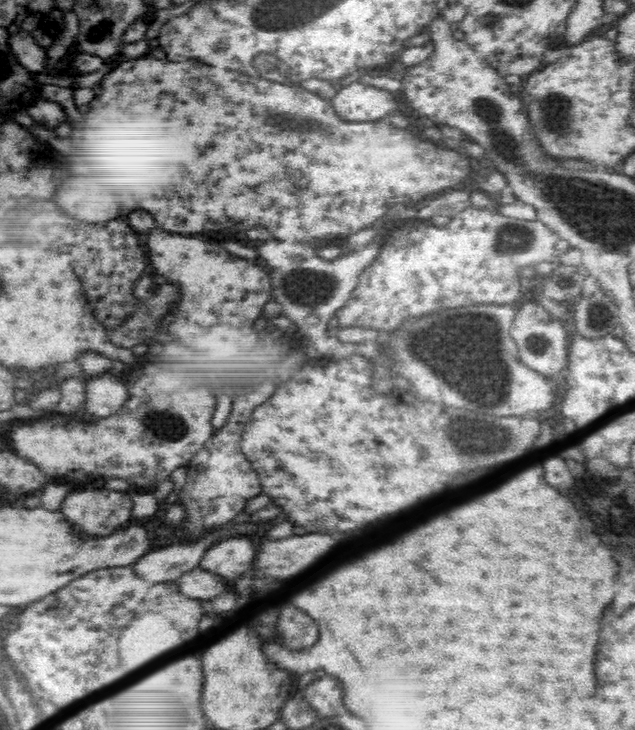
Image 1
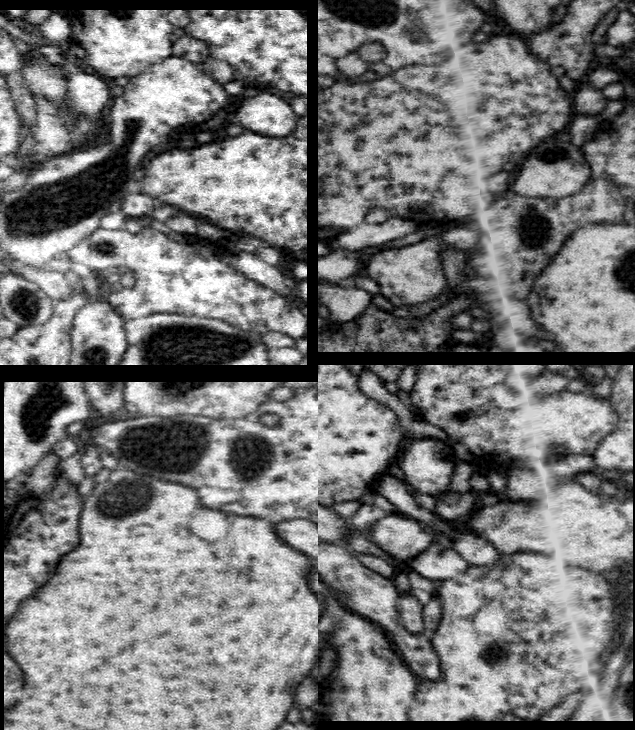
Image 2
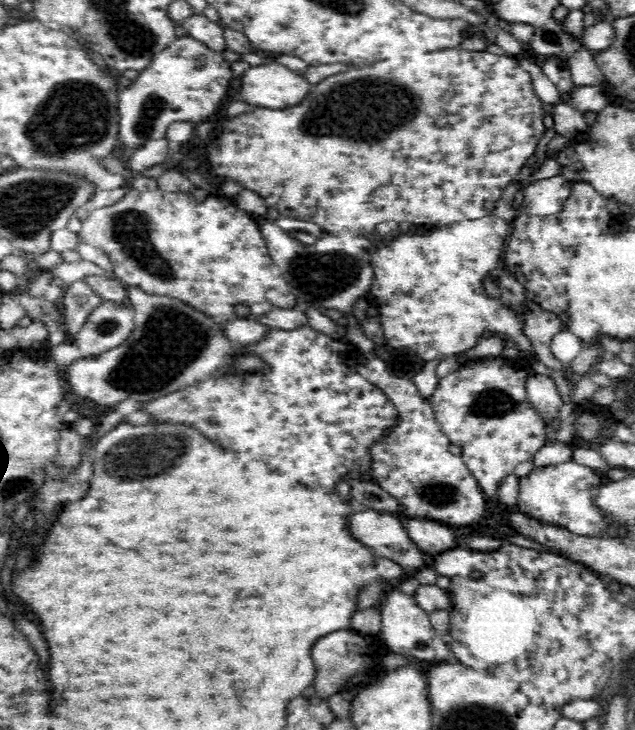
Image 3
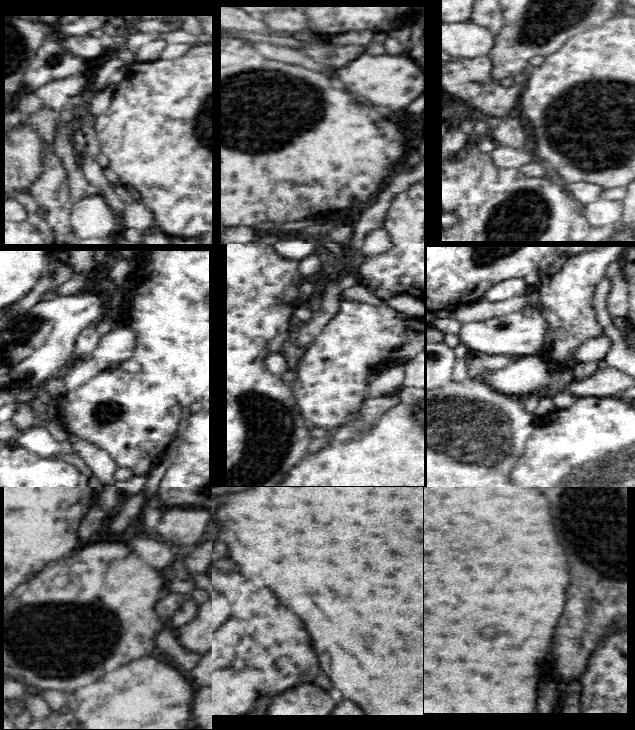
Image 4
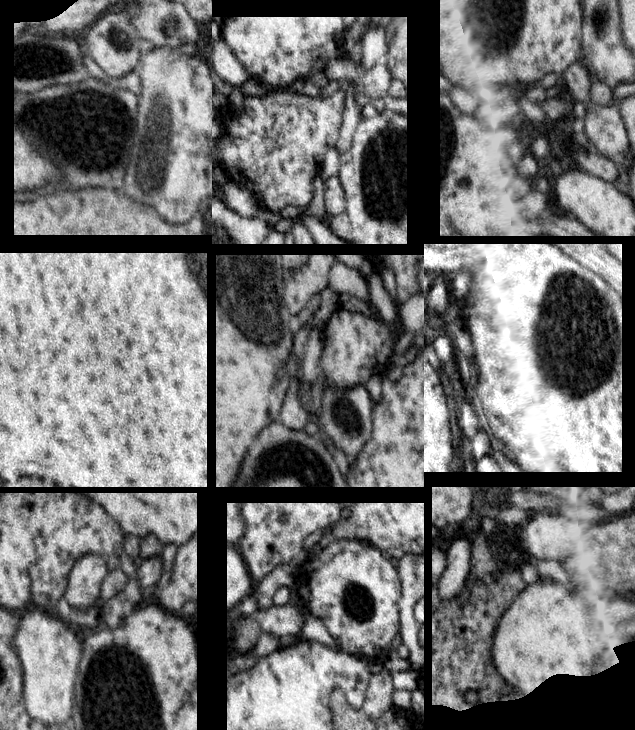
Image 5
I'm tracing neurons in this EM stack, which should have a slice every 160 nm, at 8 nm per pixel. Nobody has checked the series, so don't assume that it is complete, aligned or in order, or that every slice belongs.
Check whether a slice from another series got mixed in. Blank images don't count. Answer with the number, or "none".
none

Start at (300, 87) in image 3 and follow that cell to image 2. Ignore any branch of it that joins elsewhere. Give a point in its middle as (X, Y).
(267, 113)

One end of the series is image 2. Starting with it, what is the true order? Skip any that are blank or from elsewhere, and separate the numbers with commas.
2, 1, 3, 4, 5

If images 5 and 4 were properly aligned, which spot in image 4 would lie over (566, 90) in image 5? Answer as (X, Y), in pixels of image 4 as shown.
(515, 64)

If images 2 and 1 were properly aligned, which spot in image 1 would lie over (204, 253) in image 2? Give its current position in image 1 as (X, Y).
(425, 244)

